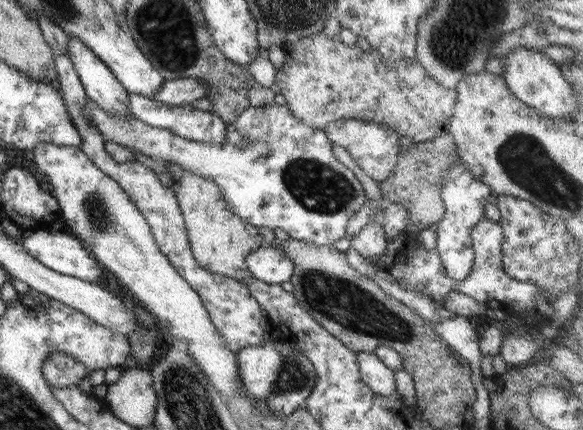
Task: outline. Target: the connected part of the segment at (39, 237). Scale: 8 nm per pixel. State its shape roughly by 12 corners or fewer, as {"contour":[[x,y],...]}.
{"contour":[[64,230],[24,231],[22,245],[59,274],[100,284],[95,257]]}

